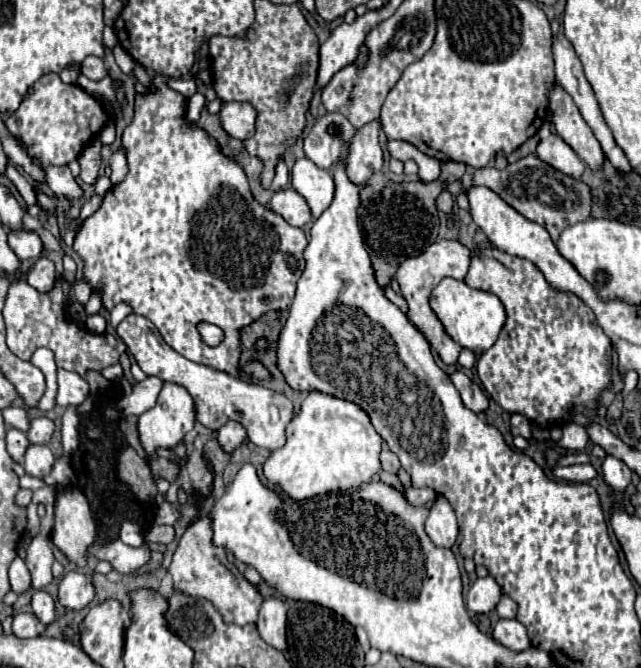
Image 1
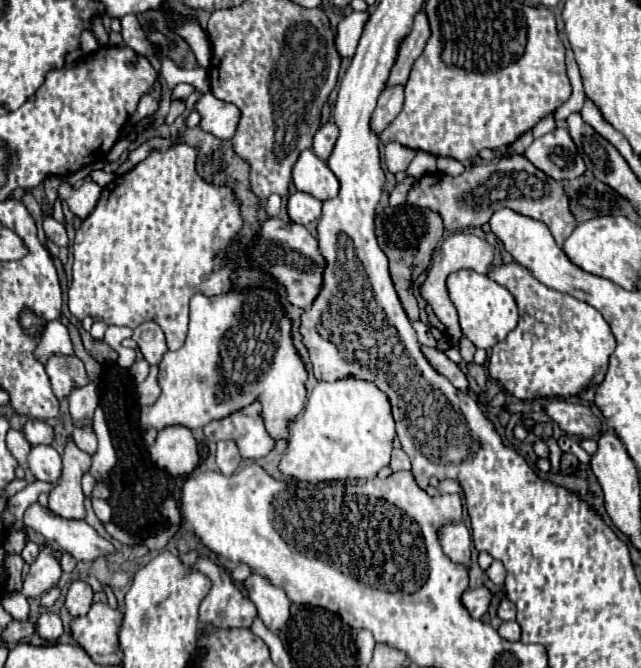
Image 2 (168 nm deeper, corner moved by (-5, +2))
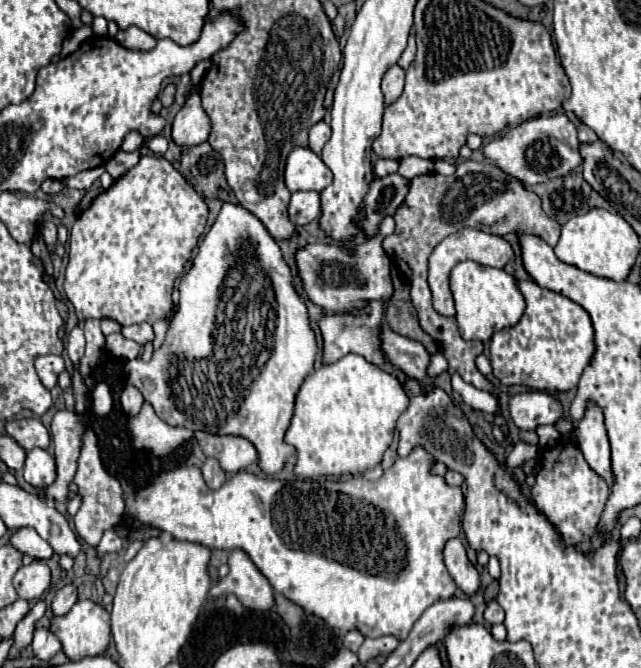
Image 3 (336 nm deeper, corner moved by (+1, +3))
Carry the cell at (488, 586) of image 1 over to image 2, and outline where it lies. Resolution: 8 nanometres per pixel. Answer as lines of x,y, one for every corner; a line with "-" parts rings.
480,586
476,590
466,590
462,594
462,604
470,612
472,618
482,618
486,614
486,610
488,610
490,596
492,596
490,590
484,588
484,586

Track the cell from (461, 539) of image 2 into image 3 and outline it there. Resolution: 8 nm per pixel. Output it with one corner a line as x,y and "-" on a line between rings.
458,537
450,539
446,543
446,547
444,547
444,563
446,563
446,569
450,571
452,579
456,581
456,585
466,595
472,595
472,593
478,591
478,587
480,587
478,571
470,563
470,559
466,555
466,549
464,549
464,545
462,545
462,541

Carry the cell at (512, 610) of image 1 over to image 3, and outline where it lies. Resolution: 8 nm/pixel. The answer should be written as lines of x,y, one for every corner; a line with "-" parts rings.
490,601
488,603
488,607
486,607
486,611
484,611
484,619
488,621
488,623
502,623
504,621
504,609
496,603
496,601

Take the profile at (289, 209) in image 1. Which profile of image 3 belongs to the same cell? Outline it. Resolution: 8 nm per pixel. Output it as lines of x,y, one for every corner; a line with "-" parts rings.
296,191
292,193
288,215
294,225
306,225
320,215
320,197
318,193
310,191

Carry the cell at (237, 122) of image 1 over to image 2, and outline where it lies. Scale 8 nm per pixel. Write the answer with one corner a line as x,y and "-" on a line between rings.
208,92
200,96
194,110
200,114
198,126
204,132
222,140
230,140
234,136
238,120
240,120
240,112
234,104
226,104

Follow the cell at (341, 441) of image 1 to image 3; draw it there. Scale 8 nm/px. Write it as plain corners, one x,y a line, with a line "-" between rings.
346,355
332,365
322,365
312,375
306,377
298,395
296,409
286,431
286,443
296,447
294,473
300,477
320,477
320,475
362,475
374,469
394,437
396,419
404,413
408,397
396,377
366,363
360,355

